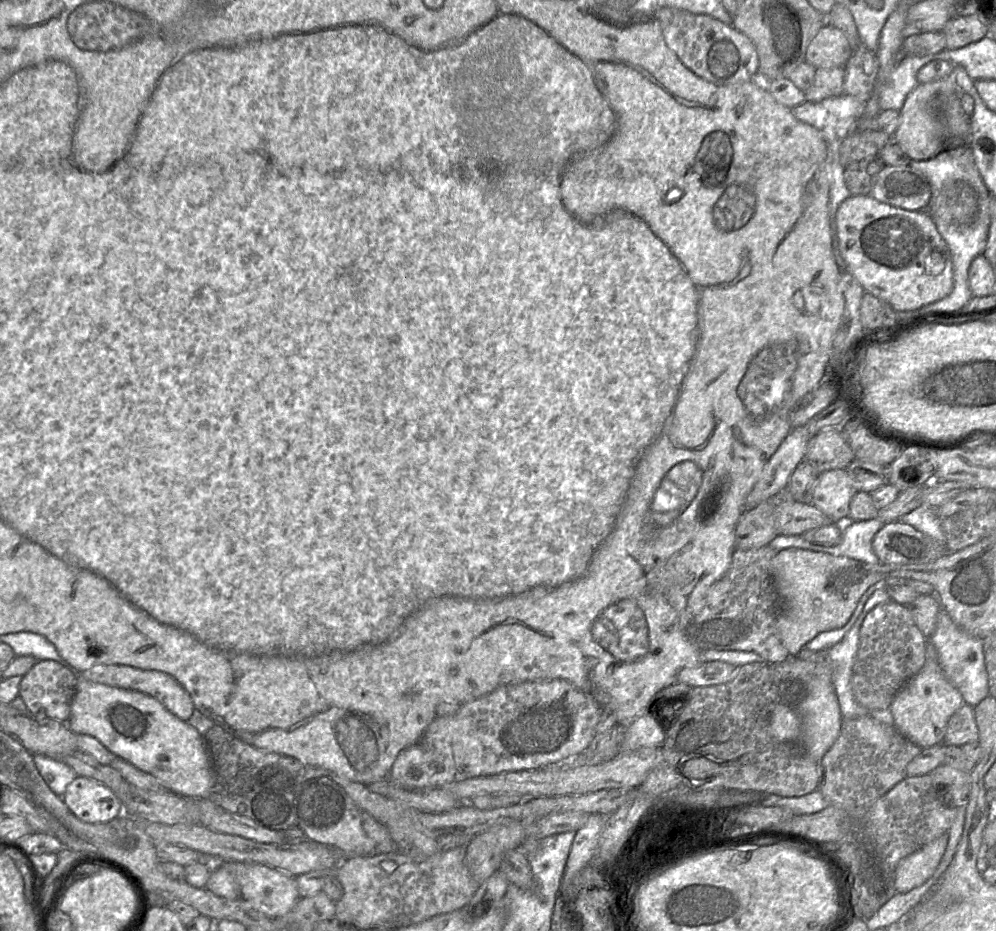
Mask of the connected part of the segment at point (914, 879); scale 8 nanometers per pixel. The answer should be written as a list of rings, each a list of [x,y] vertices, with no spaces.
[[[945,833],[901,859],[895,870],[897,893],[907,893],[924,884],[935,872],[948,844]]]

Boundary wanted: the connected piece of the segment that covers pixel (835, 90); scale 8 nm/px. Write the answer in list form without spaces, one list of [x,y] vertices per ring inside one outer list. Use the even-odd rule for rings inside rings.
[[[844,67],[817,68],[812,86],[806,90],[809,102],[821,102],[844,93]]]

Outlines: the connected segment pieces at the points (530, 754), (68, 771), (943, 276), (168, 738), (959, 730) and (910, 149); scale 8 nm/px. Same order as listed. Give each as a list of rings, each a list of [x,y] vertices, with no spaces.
[[[563,679],[501,685],[485,696],[461,704],[454,715],[436,716],[420,739],[399,753],[388,778],[403,789],[423,790],[480,776],[541,769],[583,752],[595,738],[603,713],[592,694]]]
[[[35,754],[34,763],[49,788],[58,796],[63,796],[67,786],[78,774],[60,758],[50,758]]]
[[[851,195],[837,211],[837,236],[846,270],[863,287],[896,312],[918,310],[947,297],[954,287],[950,249],[927,211],[909,211],[883,203],[871,195]]]
[[[77,675],[77,688],[67,721],[75,734],[96,738],[116,757],[151,774],[163,787],[187,798],[207,798],[215,785],[216,773],[204,737],[187,722],[169,712],[157,699],[142,692],[112,687],[86,680]]]
[[[964,704],[950,717],[944,737],[945,745],[963,746],[979,741],[979,730],[974,715],[974,707]]]
[[[953,73],[936,81],[918,83],[909,93],[900,111],[900,121],[893,141],[902,148],[911,160],[932,159],[946,149],[955,149],[970,144],[971,116],[966,114],[961,105],[960,93]]]

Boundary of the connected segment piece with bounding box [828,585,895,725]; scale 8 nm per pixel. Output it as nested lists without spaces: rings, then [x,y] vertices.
[[[884,585],[879,586],[879,588],[874,591],[874,593],[868,598],[865,606],[858,616],[853,627],[846,633],[846,635],[836,643],[834,646],[828,649],[830,667],[831,667],[831,678],[833,686],[838,698],[841,714],[844,719],[854,719],[862,716],[871,716],[878,721],[885,723],[887,725],[894,725],[894,717],[890,708],[887,709],[873,709],[869,710],[861,706],[854,698],[854,694],[851,687],[851,674],[852,668],[857,658],[858,649],[860,645],[860,629],[866,618],[867,614],[878,604],[886,603],[891,601],[889,594],[887,593],[886,587]]]

